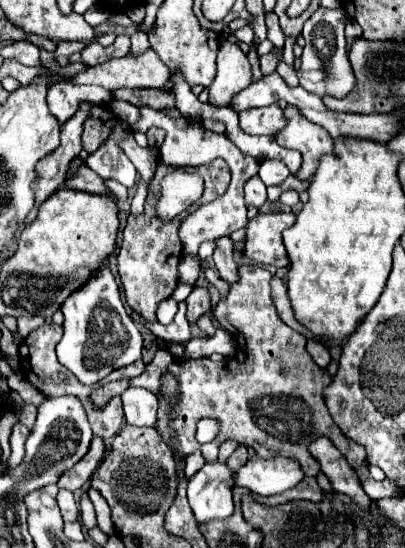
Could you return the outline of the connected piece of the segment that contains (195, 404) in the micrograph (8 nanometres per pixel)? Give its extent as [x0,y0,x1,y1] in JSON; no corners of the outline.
[91,264,367,476]

